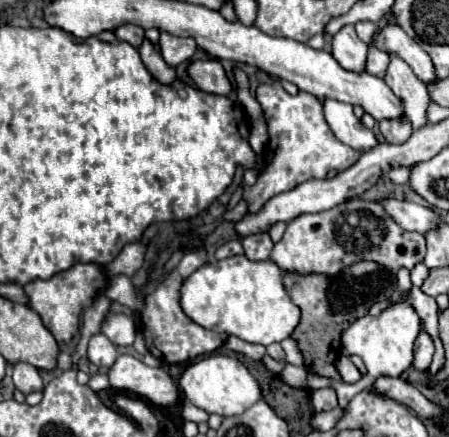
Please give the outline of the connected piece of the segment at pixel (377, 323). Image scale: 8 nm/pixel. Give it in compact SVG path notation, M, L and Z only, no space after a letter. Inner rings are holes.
M399 269L397 287L399 287L399 295L393 299L393 303L387 309L383 309L377 317L365 315L363 319L357 319L341 335L341 343L343 343L343 351L341 353L343 355L359 355L365 361L367 373L363 375L363 379L353 384L335 381L334 387L333 379L309 372L308 386L310 390L315 391L325 387L333 387L337 393L339 407L345 409L347 403L361 389L373 385L379 377L399 377L407 367L411 367L411 363L413 363L413 343L419 337L421 319L419 319L417 311L413 309L413 305L409 301L409 293L411 293L413 283L409 279L409 271L407 269Z

